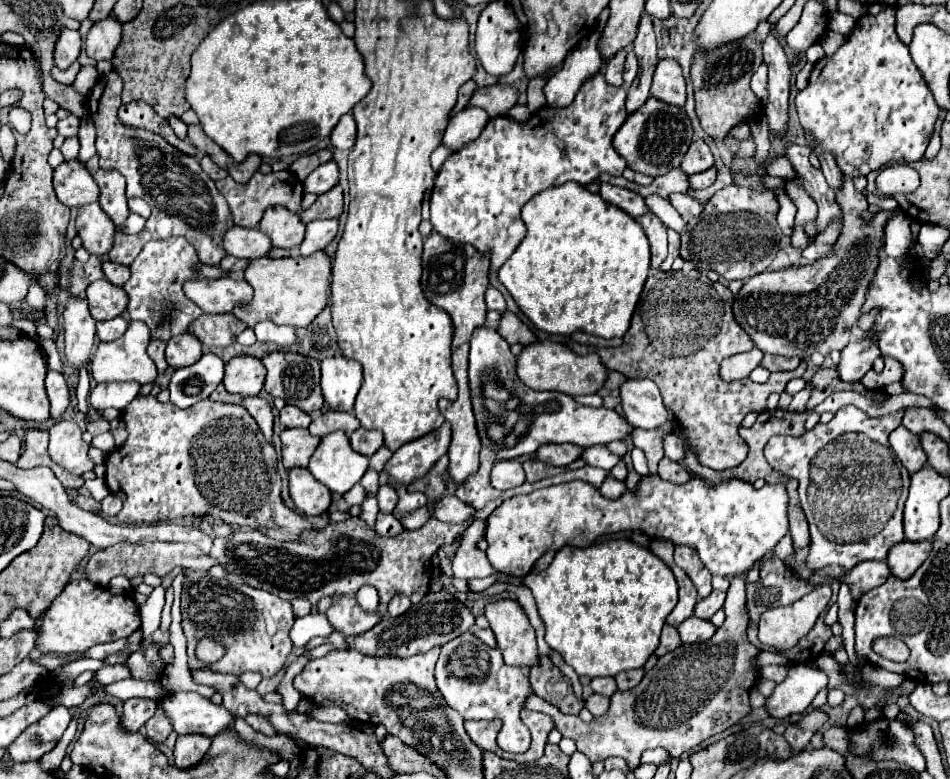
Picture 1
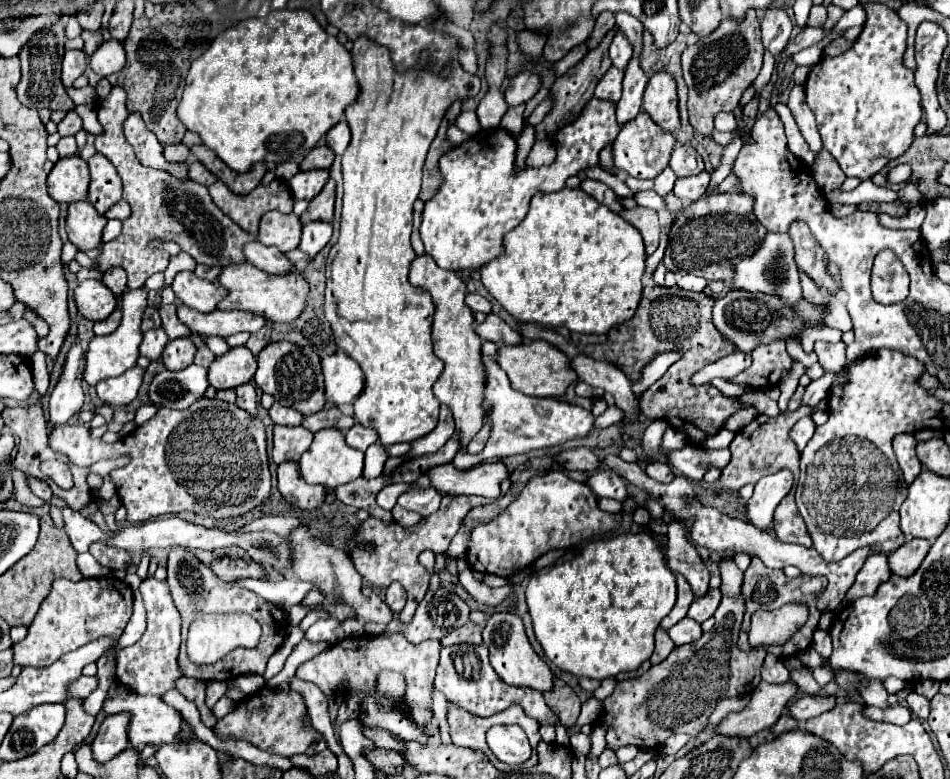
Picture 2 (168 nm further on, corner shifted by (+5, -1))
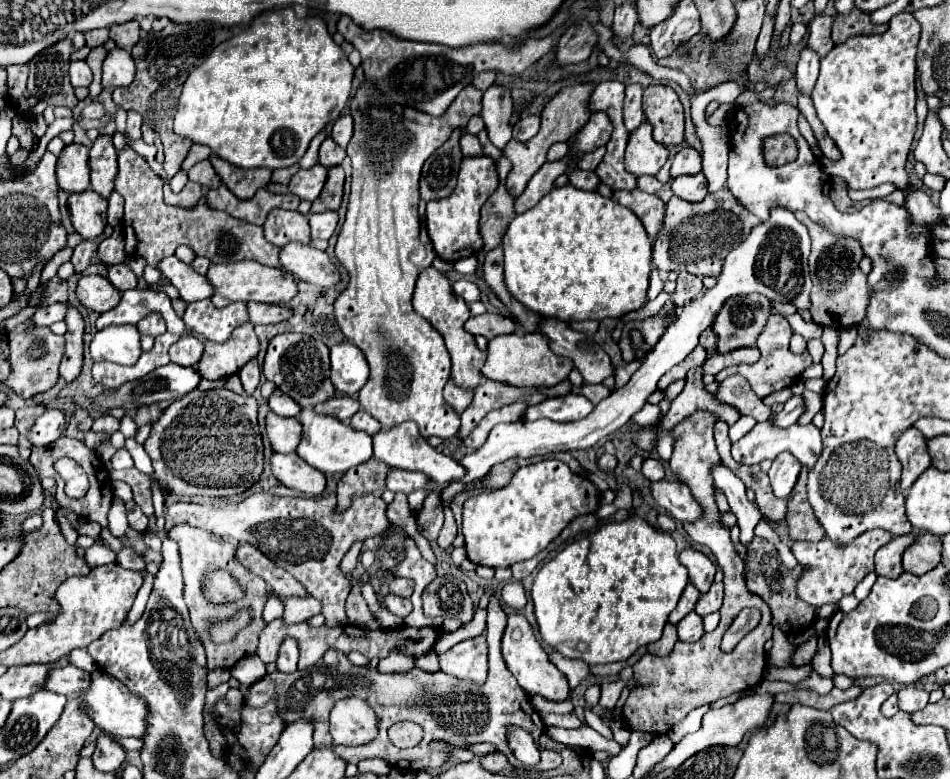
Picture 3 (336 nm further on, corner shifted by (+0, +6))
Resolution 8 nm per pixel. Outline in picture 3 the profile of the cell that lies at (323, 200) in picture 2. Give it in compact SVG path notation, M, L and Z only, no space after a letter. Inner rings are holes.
M342 167L328 169L328 181L320 193L320 197L312 203L310 213L322 213L322 211L338 211L342 203L342 187L344 187L344 171Z

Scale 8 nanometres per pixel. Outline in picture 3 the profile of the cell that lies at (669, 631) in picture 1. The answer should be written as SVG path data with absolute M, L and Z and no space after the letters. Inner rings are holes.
M666 623L666 627L664 627L664 635L660 637L660 641L656 641L656 643L650 643L650 645L648 645L648 653L658 655L658 657L666 657L666 655L670 655L670 653L672 653L672 649L674 649L676 641L678 641L676 627L674 627L672 623Z

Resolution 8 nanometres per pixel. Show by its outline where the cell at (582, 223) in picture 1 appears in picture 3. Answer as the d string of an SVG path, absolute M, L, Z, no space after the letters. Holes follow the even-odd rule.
M572 185L554 187L540 199L530 211L516 215L508 225L504 239L504 283L510 295L530 311L560 319L564 323L606 317L620 317L636 311L646 301L648 277L652 271L650 255L652 243L636 215L626 207L620 207L614 199L606 199L596 191L582 191Z

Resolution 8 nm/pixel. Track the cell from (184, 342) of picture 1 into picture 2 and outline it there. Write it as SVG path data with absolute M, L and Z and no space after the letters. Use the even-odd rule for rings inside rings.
M177 338L165 346L161 360L167 370L183 370L189 364L193 364L195 350L197 348L189 338Z

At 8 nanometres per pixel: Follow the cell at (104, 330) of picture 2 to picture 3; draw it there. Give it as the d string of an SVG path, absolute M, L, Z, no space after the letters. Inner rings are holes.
M140 289L124 291L120 303L112 311L106 311L96 319L96 329L104 329L108 325L124 325L124 323L138 325L138 321L144 315L150 315L152 311L156 311L164 317L164 321L168 325L168 333L193 335L203 342L206 341L203 335L192 333L184 327L184 321L174 313L170 299L168 299L168 295L164 295L164 291L152 291L152 289L148 289L148 291L140 291Z

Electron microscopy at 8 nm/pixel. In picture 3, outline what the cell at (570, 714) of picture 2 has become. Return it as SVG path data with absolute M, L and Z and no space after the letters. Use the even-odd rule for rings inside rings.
M568 713L568 715L548 715L544 717L546 725L556 725L556 727L564 727L564 729L578 729L582 725L582 721L576 717L576 713Z

